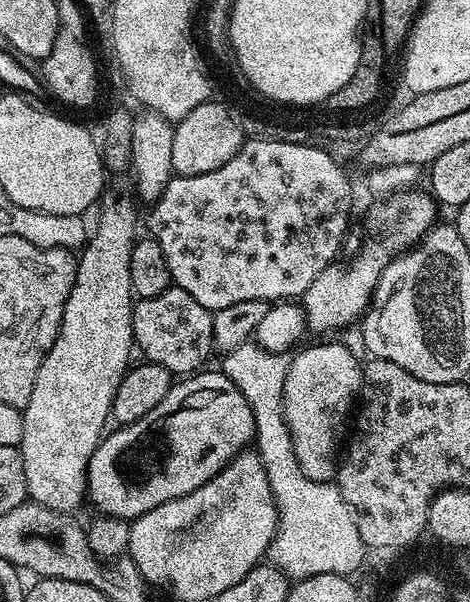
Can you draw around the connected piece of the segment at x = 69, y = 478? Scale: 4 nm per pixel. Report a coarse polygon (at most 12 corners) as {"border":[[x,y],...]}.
{"border":[[106,190],[22,413],[26,495],[84,500],[131,367],[135,197]]}

